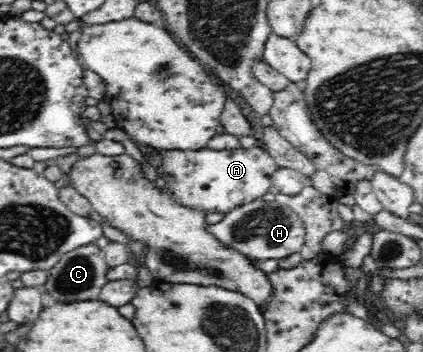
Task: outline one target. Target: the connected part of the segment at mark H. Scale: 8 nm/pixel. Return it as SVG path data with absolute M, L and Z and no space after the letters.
M278 201L250 202L242 208L233 210L227 214L220 222L206 224L205 231L211 234L222 244L227 244L229 248L248 257L252 262L274 258L286 258L293 252L300 252L305 246L305 226L288 206L280 204Z

